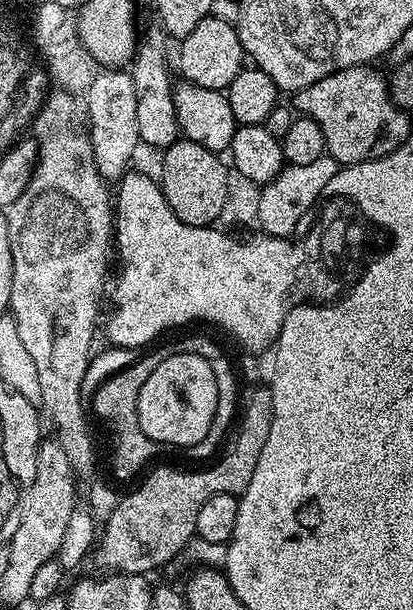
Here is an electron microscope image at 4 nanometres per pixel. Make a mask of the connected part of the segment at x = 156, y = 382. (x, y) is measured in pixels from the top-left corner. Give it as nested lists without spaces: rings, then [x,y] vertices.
[[[170,352],[158,365],[154,365],[147,383],[137,391],[137,426],[158,446],[161,445],[197,445],[206,440],[209,428],[215,419],[217,410],[217,383],[214,366],[194,353]]]

